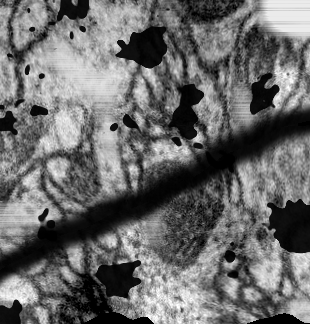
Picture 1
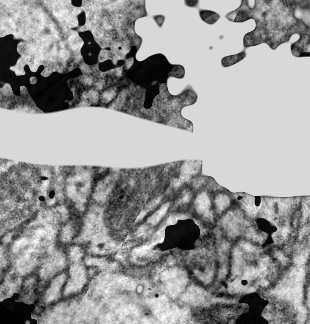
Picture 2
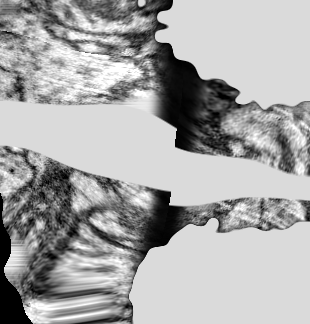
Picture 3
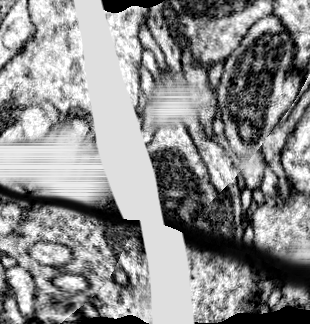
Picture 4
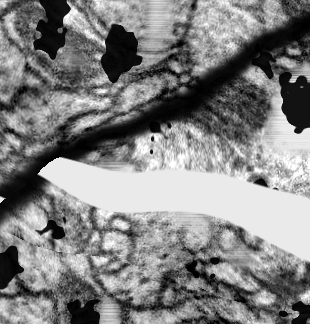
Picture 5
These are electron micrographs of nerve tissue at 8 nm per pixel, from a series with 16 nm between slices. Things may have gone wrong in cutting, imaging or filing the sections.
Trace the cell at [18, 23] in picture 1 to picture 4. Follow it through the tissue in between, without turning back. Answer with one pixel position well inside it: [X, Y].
[16, 32]

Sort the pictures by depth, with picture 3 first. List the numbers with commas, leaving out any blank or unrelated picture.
3, 4, 1, 5, 2

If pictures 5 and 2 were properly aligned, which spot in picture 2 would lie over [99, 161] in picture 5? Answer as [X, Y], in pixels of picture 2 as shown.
[180, 215]

